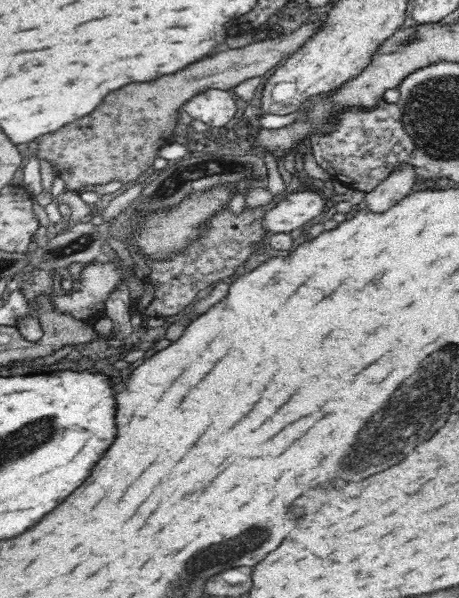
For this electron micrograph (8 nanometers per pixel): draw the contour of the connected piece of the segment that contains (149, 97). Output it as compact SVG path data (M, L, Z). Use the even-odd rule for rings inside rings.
M315 19L290 32L290 35L284 33L276 38L248 44L246 48L220 52L206 60L198 60L198 64L190 64L190 68L184 68L182 72L160 76L150 84L128 84L110 92L90 116L39 136L36 140L39 144L38 160L48 160L56 176L64 180L70 191L87 184L106 184L114 179L122 183L138 182L142 174L152 168L159 149L174 141L177 111L194 95L210 89L227 91L248 78L261 78L314 38L320 25L321 20ZM70 158L74 160L74 168L70 168Z

